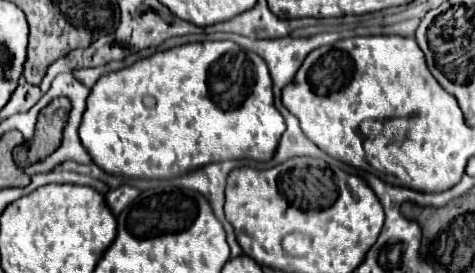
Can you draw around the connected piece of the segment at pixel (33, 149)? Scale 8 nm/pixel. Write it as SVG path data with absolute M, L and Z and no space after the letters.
M55 98L47 108L41 110L35 136L23 146L25 164L35 164L47 158L59 146L69 110L71 102L67 98Z

